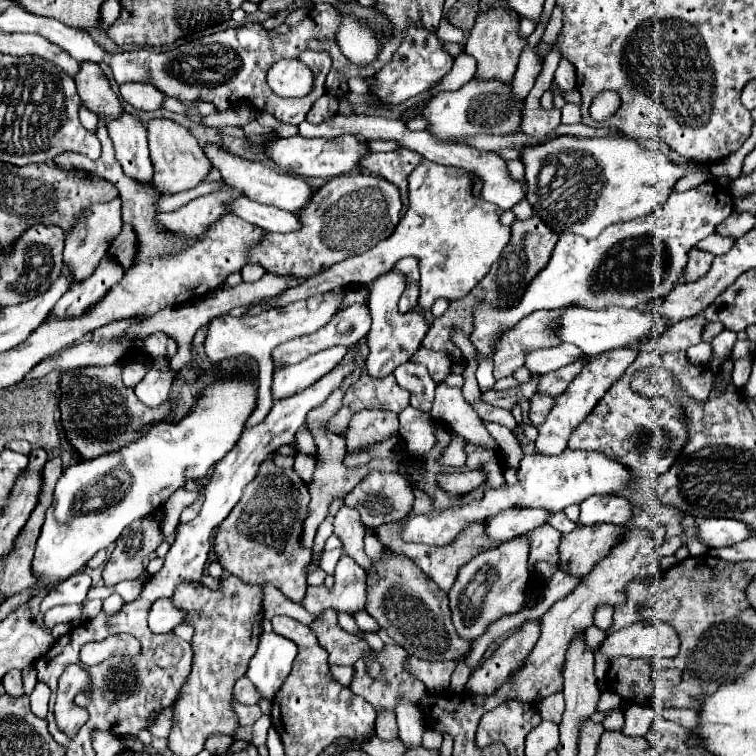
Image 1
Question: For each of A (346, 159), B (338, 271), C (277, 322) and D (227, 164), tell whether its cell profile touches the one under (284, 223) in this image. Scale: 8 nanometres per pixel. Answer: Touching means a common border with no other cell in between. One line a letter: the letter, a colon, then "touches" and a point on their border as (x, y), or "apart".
A: apart
B: apart
C: apart
D: touches (270, 205)

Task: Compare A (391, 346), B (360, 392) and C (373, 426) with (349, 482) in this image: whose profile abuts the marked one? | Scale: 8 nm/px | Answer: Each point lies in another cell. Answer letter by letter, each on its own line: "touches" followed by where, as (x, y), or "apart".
A: touches (367, 355)
B: touches (339, 407)
C: touches (345, 443)

